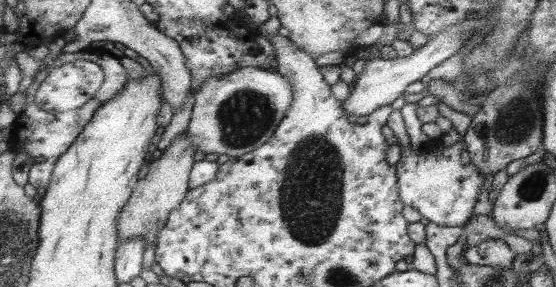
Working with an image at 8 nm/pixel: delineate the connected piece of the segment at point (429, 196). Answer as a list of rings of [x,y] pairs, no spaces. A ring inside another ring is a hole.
[[[433,140],[419,152],[410,146],[401,151],[400,160],[395,165],[403,204],[412,206],[422,217],[434,224],[467,226],[473,216],[477,198],[483,192],[485,177],[472,160],[465,140],[452,145]],[[430,147],[436,147],[437,153],[431,154]]]

